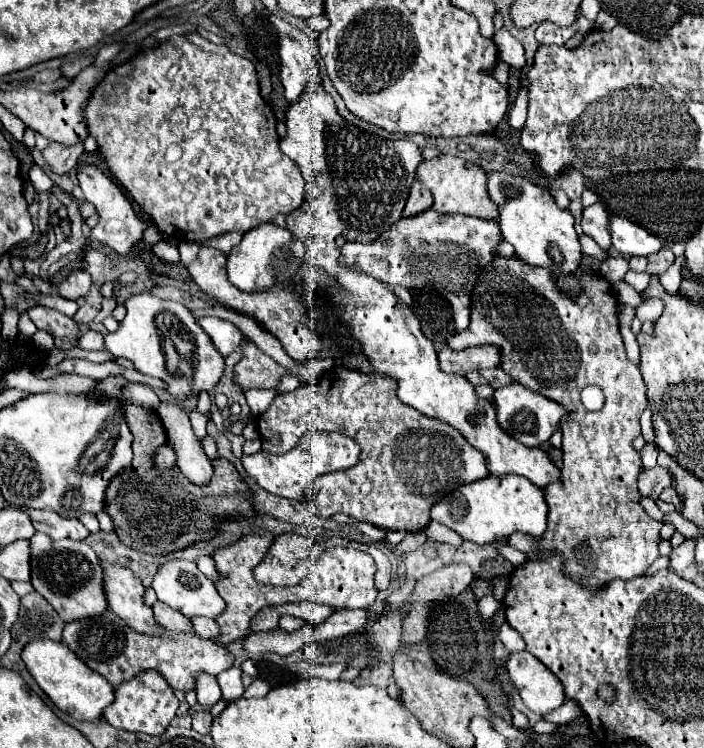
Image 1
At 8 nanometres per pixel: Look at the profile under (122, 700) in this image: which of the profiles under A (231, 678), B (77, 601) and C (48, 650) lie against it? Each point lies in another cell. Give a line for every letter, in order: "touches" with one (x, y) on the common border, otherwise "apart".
A: apart
B: apart
C: touches (110, 703)

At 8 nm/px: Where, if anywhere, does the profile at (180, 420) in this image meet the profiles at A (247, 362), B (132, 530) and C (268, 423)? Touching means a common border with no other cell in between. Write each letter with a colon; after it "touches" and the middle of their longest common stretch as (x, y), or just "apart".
A: apart
B: touches (194, 482)
C: apart

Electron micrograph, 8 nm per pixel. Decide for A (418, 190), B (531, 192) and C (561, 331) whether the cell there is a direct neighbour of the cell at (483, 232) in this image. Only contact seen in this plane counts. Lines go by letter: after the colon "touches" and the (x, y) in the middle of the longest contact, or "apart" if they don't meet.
A: touches (417, 215)
B: touches (500, 230)
C: touches (470, 292)

